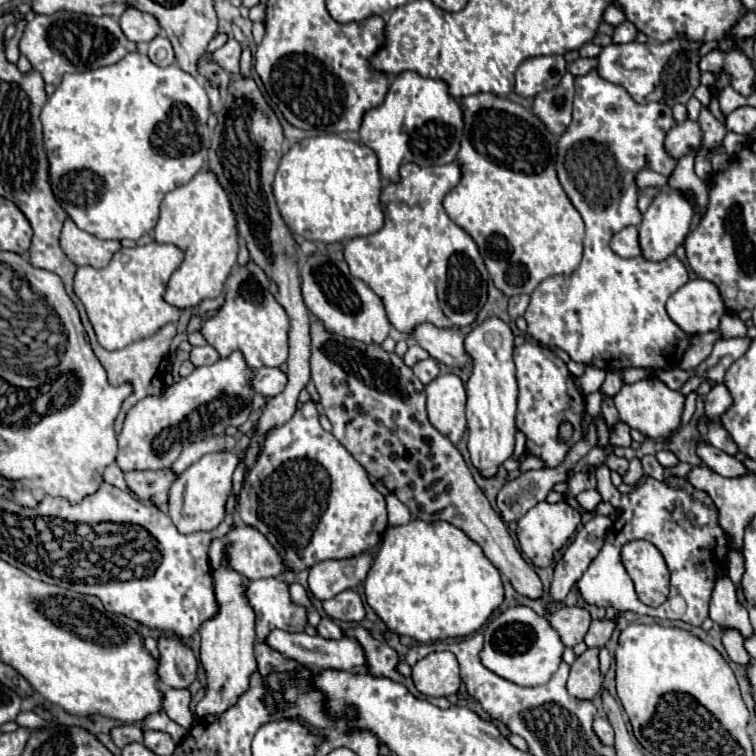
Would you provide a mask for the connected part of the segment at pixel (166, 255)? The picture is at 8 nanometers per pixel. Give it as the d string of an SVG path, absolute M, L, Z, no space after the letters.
M148 243L144 247L120 249L108 267L78 267L74 275L74 293L84 303L98 343L108 349L124 349L128 343L154 335L162 325L178 321L180 311L168 305L162 295L174 269L182 263L182 251L174 245Z

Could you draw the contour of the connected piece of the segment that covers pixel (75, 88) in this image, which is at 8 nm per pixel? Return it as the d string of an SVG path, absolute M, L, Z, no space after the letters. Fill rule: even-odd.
M128 53L122 61L108 65L108 67L100 67L94 71L84 71L84 73L68 73L64 75L60 87L54 91L54 95L48 97L46 105L42 107L40 113L40 123L42 123L42 133L44 133L44 151L48 155L48 163L50 163L50 187L52 193L56 195L56 201L60 203L60 207L66 209L68 217L84 231L96 235L98 239L140 239L144 233L152 231L156 221L158 221L158 213L160 213L160 203L164 199L164 195L168 191L174 191L180 185L186 185L202 167L208 155L208 141L210 141L210 129L206 125L208 117L211 114L210 101L208 95L204 91L204 87L200 85L198 79L194 79L192 75L180 71L180 69L168 69L162 71L158 65L154 65L146 55L140 53ZM162 91L170 91L174 93L172 97L162 97Z

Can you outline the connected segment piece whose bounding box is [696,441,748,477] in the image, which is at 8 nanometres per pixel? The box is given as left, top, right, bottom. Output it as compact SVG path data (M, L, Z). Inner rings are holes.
M706 441L698 443L696 455L702 459L704 465L708 465L712 471L720 473L722 477L740 477L740 475L748 473L748 469L736 457L730 457L728 453L712 447Z

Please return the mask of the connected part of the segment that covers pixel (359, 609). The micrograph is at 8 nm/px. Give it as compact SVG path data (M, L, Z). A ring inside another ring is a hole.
M348 589L338 593L336 597L322 603L324 611L332 619L340 619L346 623L360 623L364 619L364 605L356 591Z

